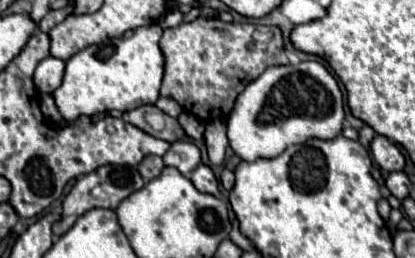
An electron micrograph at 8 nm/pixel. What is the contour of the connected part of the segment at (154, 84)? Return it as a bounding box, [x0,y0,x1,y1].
[53,25,163,121]

